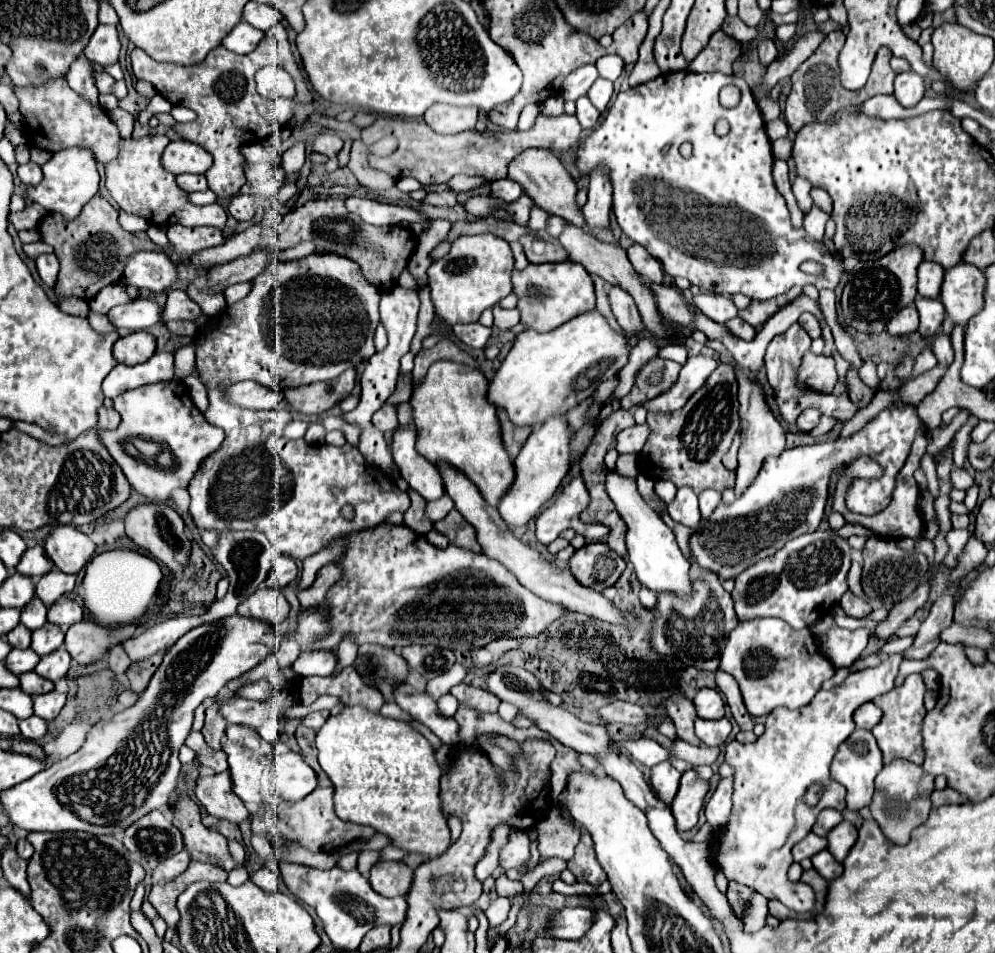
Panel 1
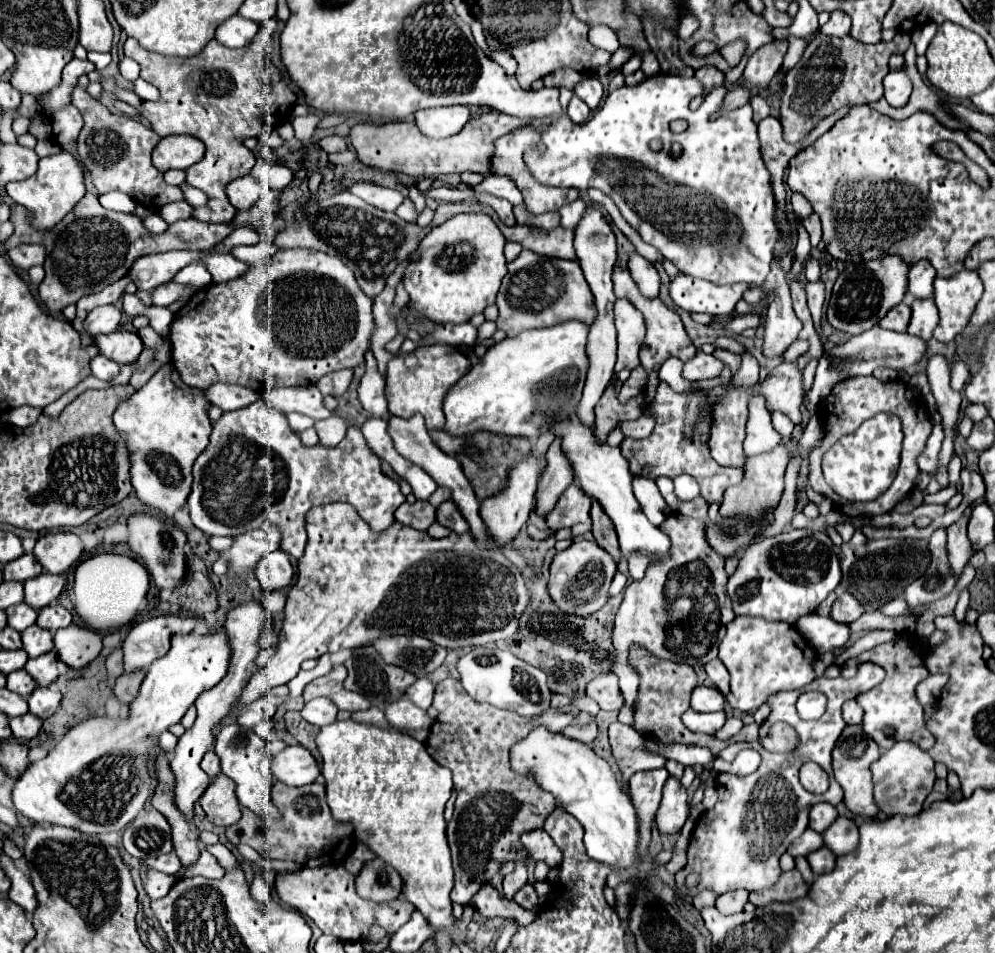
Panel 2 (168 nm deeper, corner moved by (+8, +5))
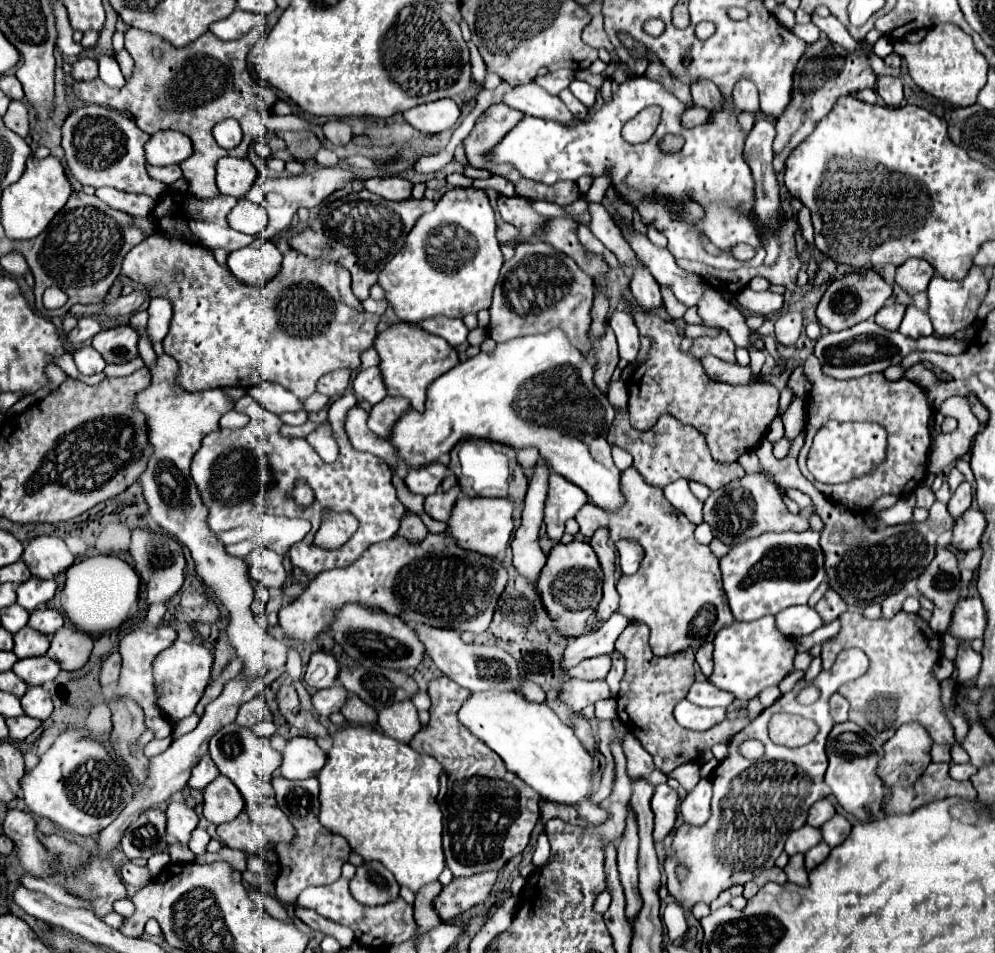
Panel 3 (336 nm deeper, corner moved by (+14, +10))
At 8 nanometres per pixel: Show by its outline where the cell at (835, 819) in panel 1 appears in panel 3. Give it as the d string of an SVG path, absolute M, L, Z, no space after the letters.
M825 798L825 800L819 800L817 804L813 804L813 806L809 808L807 824L809 824L809 826L815 826L815 828L819 828L819 826L821 826L821 824L825 824L833 814L835 814L833 804L831 804L827 798Z

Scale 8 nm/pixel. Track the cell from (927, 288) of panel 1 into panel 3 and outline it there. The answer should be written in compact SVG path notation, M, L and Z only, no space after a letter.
M909 258L905 260L905 264L901 264L897 268L897 276L895 282L911 296L915 296L917 292L927 290L929 280L933 278L933 266L929 266L923 258Z

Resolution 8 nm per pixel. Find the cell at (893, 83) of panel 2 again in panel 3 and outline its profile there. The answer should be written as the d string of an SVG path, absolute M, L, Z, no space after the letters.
M879 76L877 94L883 98L887 106L899 106L903 102L903 84L893 76Z

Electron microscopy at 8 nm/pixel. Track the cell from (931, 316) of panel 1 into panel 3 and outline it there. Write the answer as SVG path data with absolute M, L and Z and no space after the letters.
M915 304L907 306L907 312L905 312L905 318L899 326L899 332L905 334L905 336L913 336L913 338L921 338L921 336L929 336L933 334L933 326L931 326L931 320L929 320L929 314L915 308Z

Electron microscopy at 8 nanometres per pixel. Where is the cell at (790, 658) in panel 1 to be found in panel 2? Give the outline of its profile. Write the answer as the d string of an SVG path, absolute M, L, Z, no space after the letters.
M735 617L731 625L727 625L727 635L719 645L719 659L731 675L731 691L727 701L741 713L755 713L771 695L801 689L815 679L811 669L815 651L803 637L799 637L793 625L783 621Z

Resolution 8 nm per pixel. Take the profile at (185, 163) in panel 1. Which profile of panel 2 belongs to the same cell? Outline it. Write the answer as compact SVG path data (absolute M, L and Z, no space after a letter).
M169 135L153 149L153 165L165 173L169 169L187 169L205 153L205 145L191 135Z

